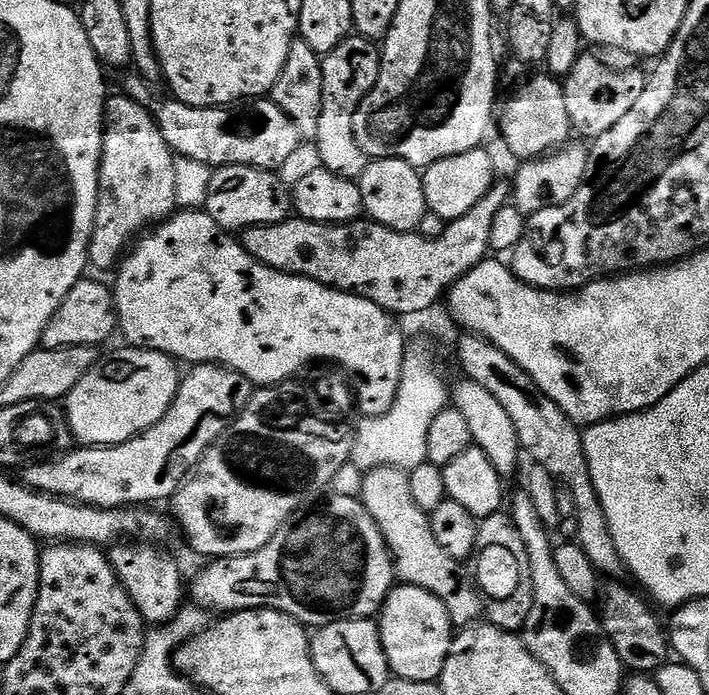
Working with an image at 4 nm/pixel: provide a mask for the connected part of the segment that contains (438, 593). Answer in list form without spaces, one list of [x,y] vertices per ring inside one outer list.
[[[374,468],[363,473],[362,479],[364,485],[358,491],[358,499],[370,518],[374,518],[378,530],[382,530],[382,538],[392,554],[395,579],[438,598],[457,629],[475,625],[482,616],[482,597],[469,581],[469,585],[464,581],[461,561],[450,558],[450,554],[438,546],[429,513],[422,511],[418,502],[414,502],[414,494],[410,494],[408,472],[400,468]]]

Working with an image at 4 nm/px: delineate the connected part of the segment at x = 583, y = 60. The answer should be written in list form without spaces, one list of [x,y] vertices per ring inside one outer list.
[[[581,55],[562,84],[566,98],[566,114],[570,114],[573,133],[577,137],[585,136],[580,138],[588,142],[606,134],[606,130],[610,130],[610,126],[621,120],[634,107],[634,102],[642,98],[645,83],[645,73],[615,72],[614,69],[607,68],[598,57]]]

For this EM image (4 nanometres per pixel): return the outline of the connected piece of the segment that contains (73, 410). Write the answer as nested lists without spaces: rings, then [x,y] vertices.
[[[124,346],[121,352],[116,352],[108,361],[98,362],[70,390],[70,394],[63,401],[64,415],[68,417],[68,425],[73,437],[81,445],[107,448],[109,444],[125,444],[135,436],[141,436],[148,428],[153,428],[158,421],[167,414],[174,398],[180,389],[182,372],[179,372],[177,361],[161,352],[151,352],[148,348],[133,348]]]

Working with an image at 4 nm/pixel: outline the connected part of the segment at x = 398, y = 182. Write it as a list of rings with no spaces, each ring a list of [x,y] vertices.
[[[396,156],[372,160],[358,181],[364,212],[373,224],[381,224],[395,232],[416,232],[422,218],[428,213],[426,190],[421,169],[402,162]]]

